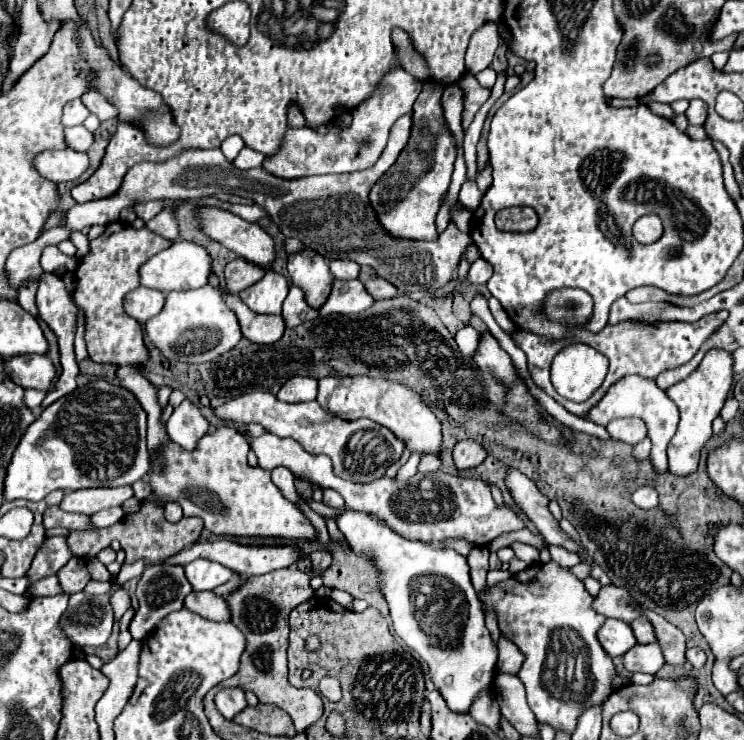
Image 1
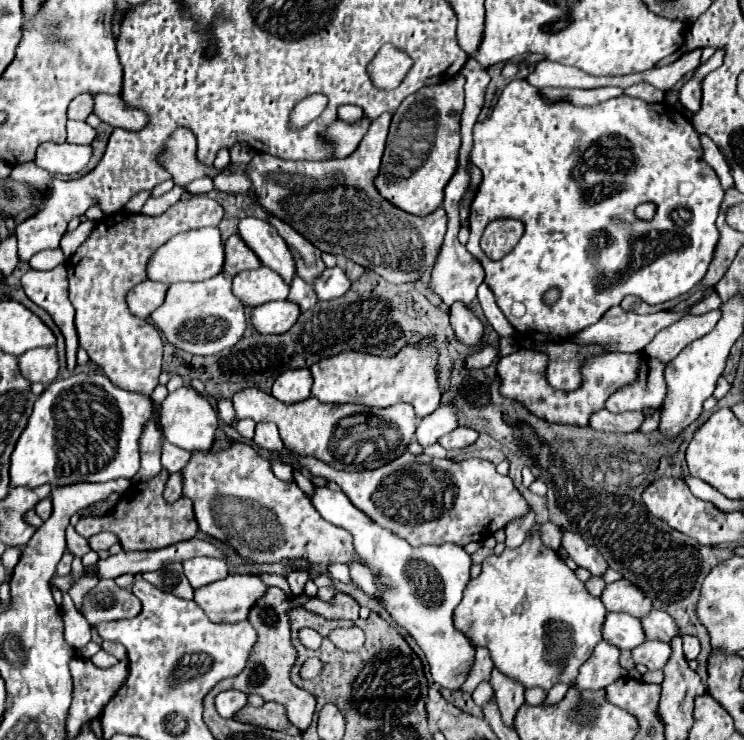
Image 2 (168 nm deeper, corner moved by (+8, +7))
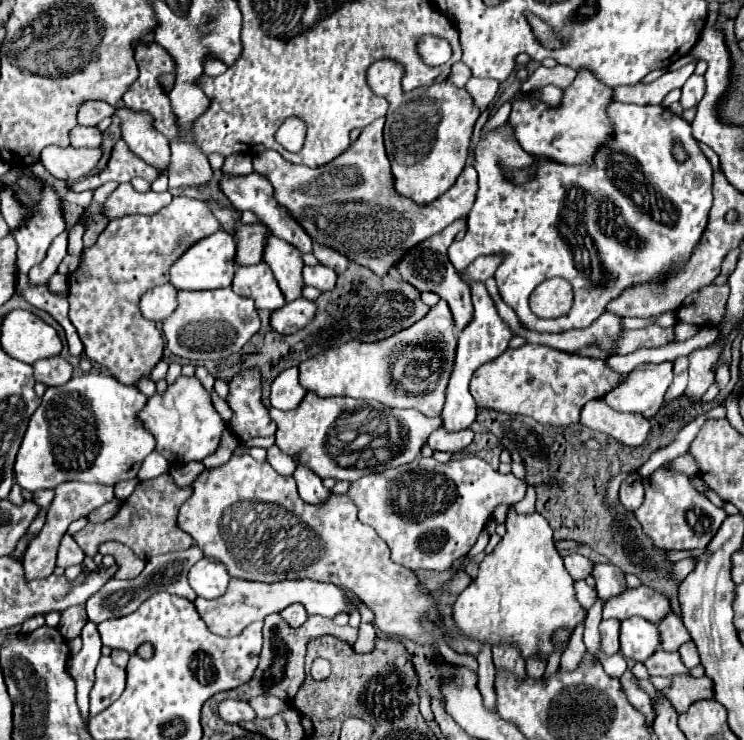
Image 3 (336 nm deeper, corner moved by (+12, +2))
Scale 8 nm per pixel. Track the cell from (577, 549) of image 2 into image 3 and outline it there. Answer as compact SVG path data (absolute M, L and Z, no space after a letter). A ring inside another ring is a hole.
M596 563L592 575L596 579L596 591L602 601L608 601L610 597L618 597L628 589L626 579L624 579L624 571L612 563L608 563L608 565Z

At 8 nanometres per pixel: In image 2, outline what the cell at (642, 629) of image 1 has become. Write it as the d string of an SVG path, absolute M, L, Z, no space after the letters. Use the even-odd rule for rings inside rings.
M652 610L648 616L644 616L642 620L642 628L648 640L662 640L662 642L670 642L672 636L680 634L678 626L674 624L672 616L668 616L662 610Z

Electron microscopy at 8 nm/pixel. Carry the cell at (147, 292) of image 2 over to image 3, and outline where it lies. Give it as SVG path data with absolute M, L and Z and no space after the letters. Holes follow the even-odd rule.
M170 283L150 289L148 293L144 293L144 299L140 299L142 315L152 321L164 321L170 313L174 313L174 309L178 305L176 293L178 293L178 289L172 287Z

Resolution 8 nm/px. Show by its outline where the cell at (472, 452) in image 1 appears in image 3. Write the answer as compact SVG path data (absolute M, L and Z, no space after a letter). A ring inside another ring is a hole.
M438 429L428 437L428 445L434 451L456 453L456 451L462 451L464 447L468 447L472 443L472 437L474 437L474 433L470 429L462 429L462 431L454 431L454 433Z

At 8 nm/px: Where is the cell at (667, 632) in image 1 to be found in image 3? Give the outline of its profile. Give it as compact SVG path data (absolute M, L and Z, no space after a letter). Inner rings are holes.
M672 677L672 687L666 689L668 699L676 707L678 713L684 713L694 701L700 699L712 699L714 697L714 687L708 677Z

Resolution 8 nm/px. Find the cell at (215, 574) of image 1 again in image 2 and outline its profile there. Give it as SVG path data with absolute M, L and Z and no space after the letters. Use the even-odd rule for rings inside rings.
M198 556L198 558L184 560L182 566L184 566L184 574L188 582L192 584L192 588L200 588L204 584L210 584L210 582L216 582L228 576L228 564L216 558Z

